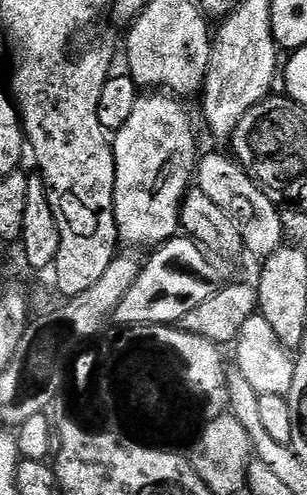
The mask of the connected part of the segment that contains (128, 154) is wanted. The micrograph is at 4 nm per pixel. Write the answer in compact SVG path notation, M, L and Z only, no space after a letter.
M173 95L138 96L135 111L112 138L115 155L115 207L117 235L137 249L152 251L178 236L181 201L195 177L197 133L184 100Z

